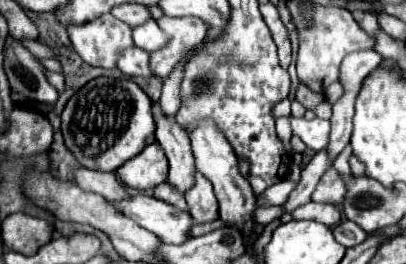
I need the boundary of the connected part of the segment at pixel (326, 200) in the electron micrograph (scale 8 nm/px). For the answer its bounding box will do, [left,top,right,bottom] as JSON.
[312,168,344,204]

